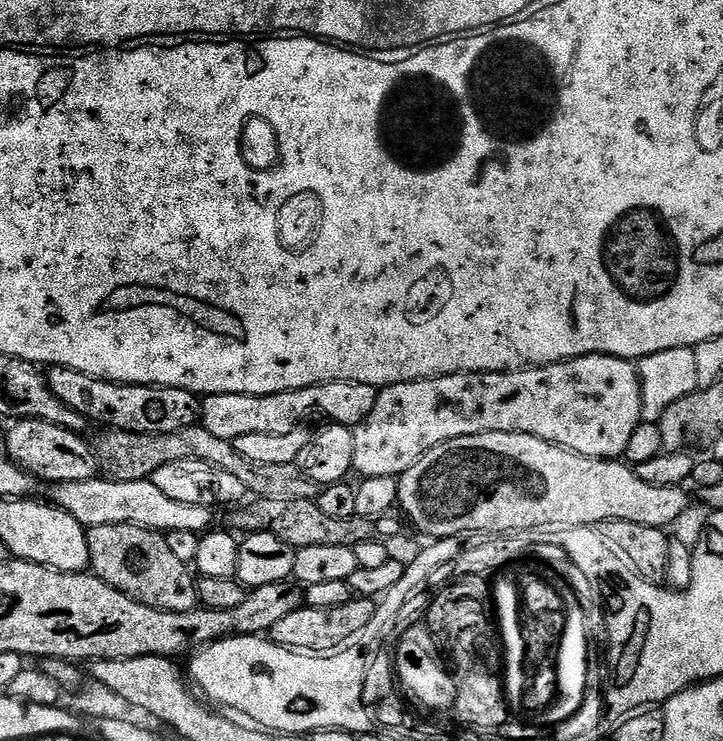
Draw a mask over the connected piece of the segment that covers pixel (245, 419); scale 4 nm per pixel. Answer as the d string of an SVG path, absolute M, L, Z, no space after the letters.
M332 380L328 384L315 384L302 390L269 396L214 394L203 397L200 420L210 434L231 442L242 438L242 434L290 434L290 430L301 427L311 412L325 412L331 423L355 429L370 414L370 410L374 410L377 391L374 386L362 382Z

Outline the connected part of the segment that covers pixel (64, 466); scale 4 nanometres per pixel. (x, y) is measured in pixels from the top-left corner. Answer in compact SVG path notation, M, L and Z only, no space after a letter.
M17 420L11 425L12 429L4 436L4 448L7 459L13 460L22 470L26 470L37 481L46 482L51 486L62 482L82 482L83 480L97 479L100 472L100 463L96 457L95 447L84 441L85 437L79 432L71 432L62 426L54 426L54 422L45 420Z

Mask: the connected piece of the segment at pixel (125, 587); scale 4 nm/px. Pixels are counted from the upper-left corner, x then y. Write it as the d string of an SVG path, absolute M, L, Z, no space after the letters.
M115 524L87 529L90 568L99 580L111 582L114 590L159 612L195 612L197 577L166 546L166 535L133 524Z

